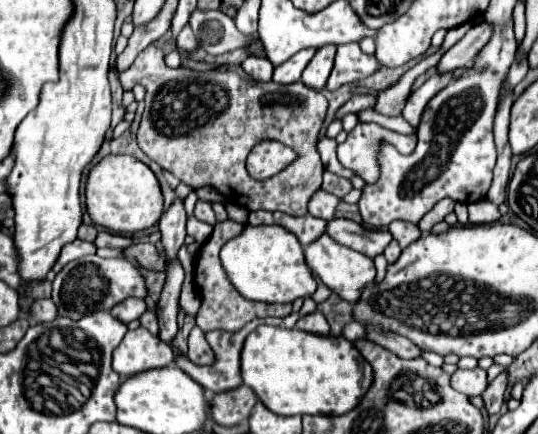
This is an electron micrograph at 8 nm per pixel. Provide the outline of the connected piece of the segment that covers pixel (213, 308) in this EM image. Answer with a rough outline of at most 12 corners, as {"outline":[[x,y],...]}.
{"outline":[[218,222],[195,267],[197,325],[239,331],[257,317],[287,317],[291,305],[245,299],[219,251],[243,223]]}

